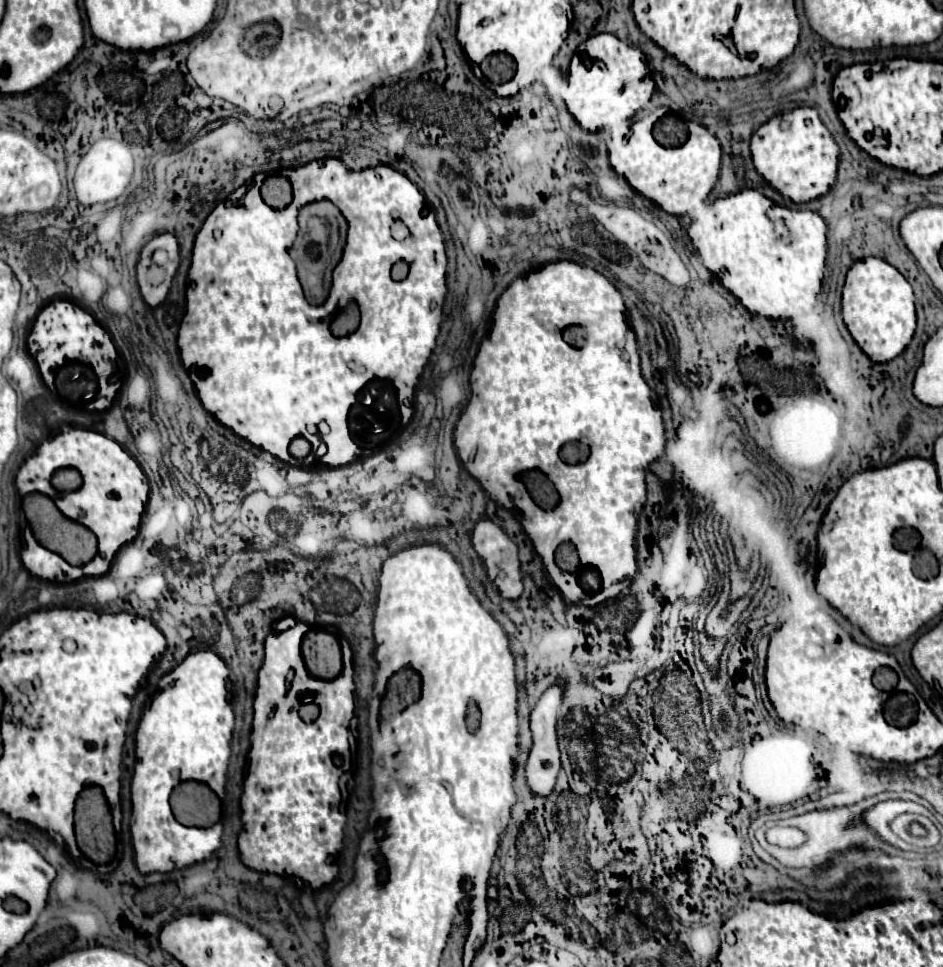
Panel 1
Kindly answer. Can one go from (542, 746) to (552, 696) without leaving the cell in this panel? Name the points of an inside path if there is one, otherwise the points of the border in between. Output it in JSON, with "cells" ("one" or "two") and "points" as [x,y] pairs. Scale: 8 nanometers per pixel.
{"cells":"one","points":[[548,721]]}

